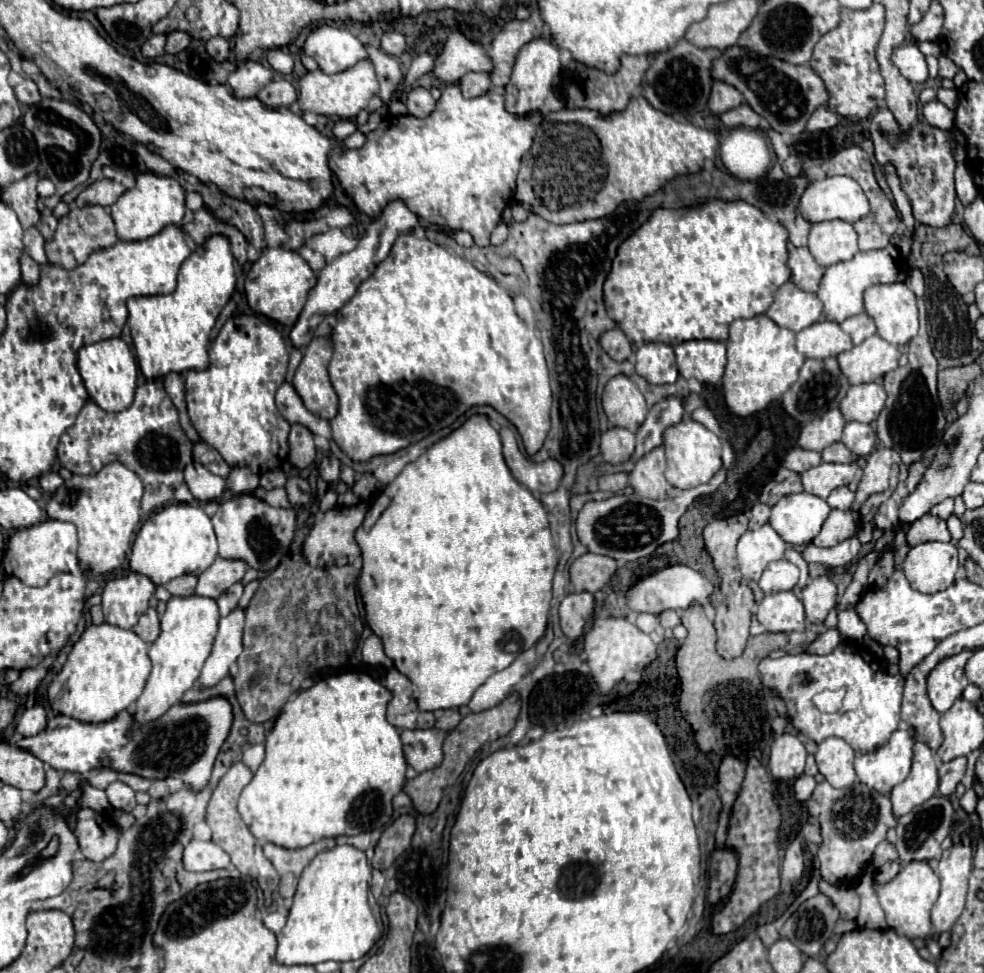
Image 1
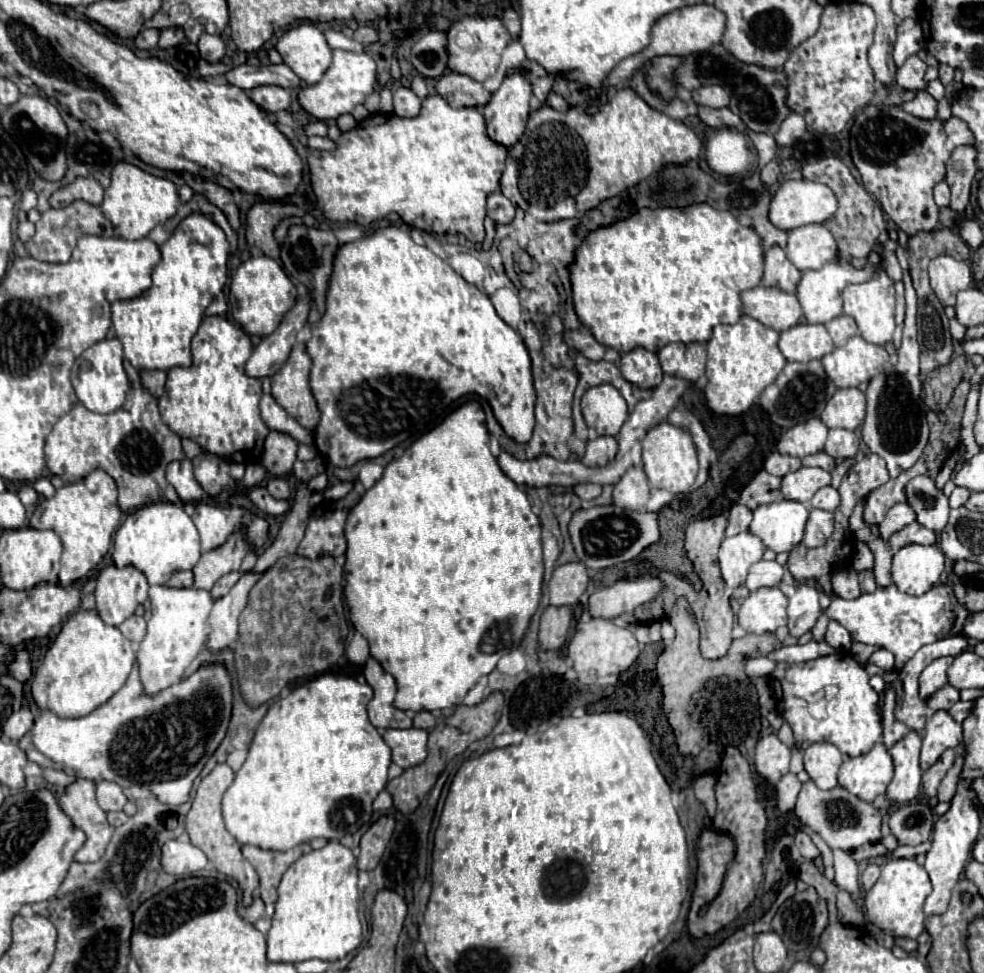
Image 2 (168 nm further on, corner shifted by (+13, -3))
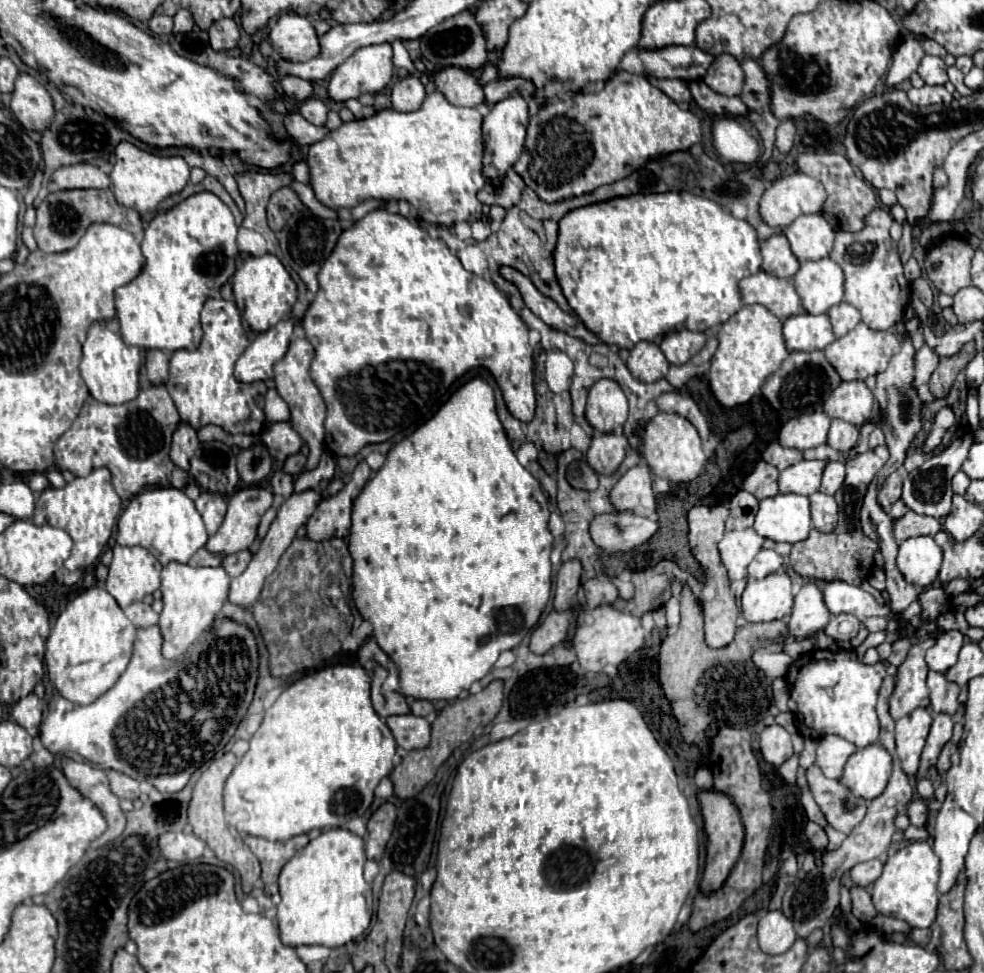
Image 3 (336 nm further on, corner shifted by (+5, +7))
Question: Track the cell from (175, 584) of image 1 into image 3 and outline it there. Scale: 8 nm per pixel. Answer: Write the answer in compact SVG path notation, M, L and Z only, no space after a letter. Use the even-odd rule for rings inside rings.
M201 547L191 559L189 559L189 565L203 565L203 567L215 567L215 565L221 565L223 561L223 553L211 553L207 551L205 547Z

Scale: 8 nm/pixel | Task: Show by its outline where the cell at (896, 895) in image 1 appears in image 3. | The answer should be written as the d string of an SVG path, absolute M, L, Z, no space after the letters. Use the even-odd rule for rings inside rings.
M913 841L901 847L893 857L887 859L881 877L873 883L873 905L877 913L897 917L911 927L929 927L937 915L937 891L939 881L939 859L927 841Z

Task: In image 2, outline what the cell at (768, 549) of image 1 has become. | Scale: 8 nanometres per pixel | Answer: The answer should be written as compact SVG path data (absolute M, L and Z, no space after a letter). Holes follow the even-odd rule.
M749 531L723 539L719 549L719 567L727 587L735 589L743 585L747 579L749 567L761 561L765 549L767 547L763 545L763 541Z

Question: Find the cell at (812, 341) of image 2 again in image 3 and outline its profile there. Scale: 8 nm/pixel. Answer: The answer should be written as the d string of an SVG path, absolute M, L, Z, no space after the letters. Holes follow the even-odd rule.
M799 309L799 315L791 315L785 323L783 323L783 339L785 339L785 345L789 351L815 351L815 349L825 349L831 341L835 341L835 335L833 335L833 329L831 329L831 323L829 323L829 317L827 315L809 315L809 313L803 309Z

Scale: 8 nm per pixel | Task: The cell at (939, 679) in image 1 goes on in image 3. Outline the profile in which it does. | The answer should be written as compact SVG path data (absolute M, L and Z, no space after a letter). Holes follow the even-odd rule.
M943 631L935 635L935 645L927 651L927 665L933 671L945 673L957 663L957 655L963 647L965 637L959 631Z

